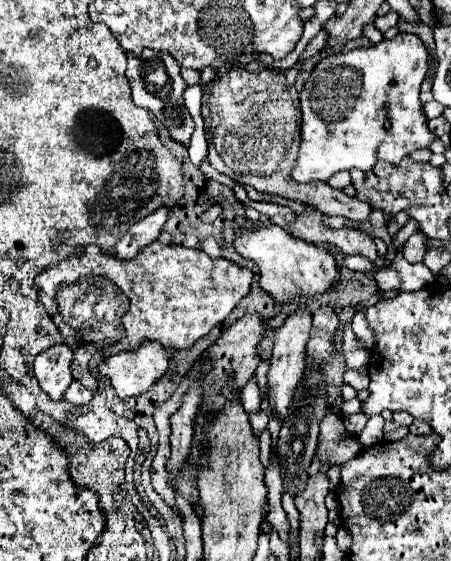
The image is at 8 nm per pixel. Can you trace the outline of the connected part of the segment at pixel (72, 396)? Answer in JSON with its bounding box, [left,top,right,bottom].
[65,380,93,406]

